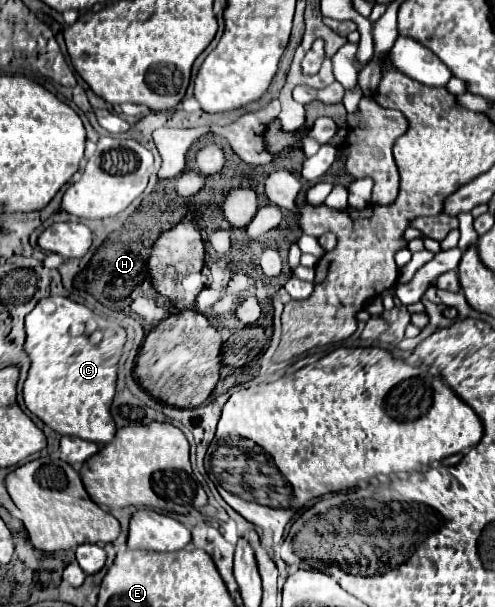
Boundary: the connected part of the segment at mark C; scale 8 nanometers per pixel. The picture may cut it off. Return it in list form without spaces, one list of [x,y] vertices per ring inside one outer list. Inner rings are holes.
[[[49,296],[39,300],[35,310],[25,316],[25,334],[25,352],[31,360],[29,376],[23,384],[23,398],[27,408],[63,436],[79,436],[83,440],[107,444],[115,436],[115,422],[109,408],[115,394],[117,364],[125,346],[125,330],[119,324],[93,314],[83,304],[63,296]]]

